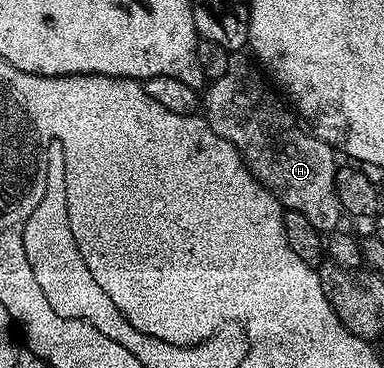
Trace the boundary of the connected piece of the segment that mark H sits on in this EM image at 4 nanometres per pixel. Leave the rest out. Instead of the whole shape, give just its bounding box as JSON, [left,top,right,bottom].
[203,61,343,230]

